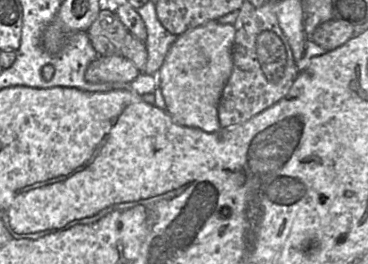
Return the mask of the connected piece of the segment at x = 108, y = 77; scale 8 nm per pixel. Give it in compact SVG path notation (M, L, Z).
M122 55L99 56L88 66L85 79L90 83L131 83L141 72Z

